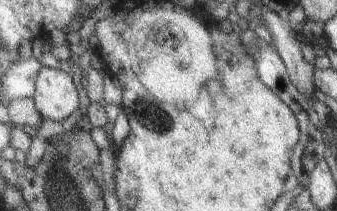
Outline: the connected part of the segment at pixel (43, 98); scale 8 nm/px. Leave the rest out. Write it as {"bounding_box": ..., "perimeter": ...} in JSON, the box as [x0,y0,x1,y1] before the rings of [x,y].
{"bounding_box":[34,66,81,125],"perimeter":[[[44,66],[39,72],[37,92],[34,96],[44,118],[66,125],[75,120],[81,106],[81,94],[73,75],[60,68]]]}

